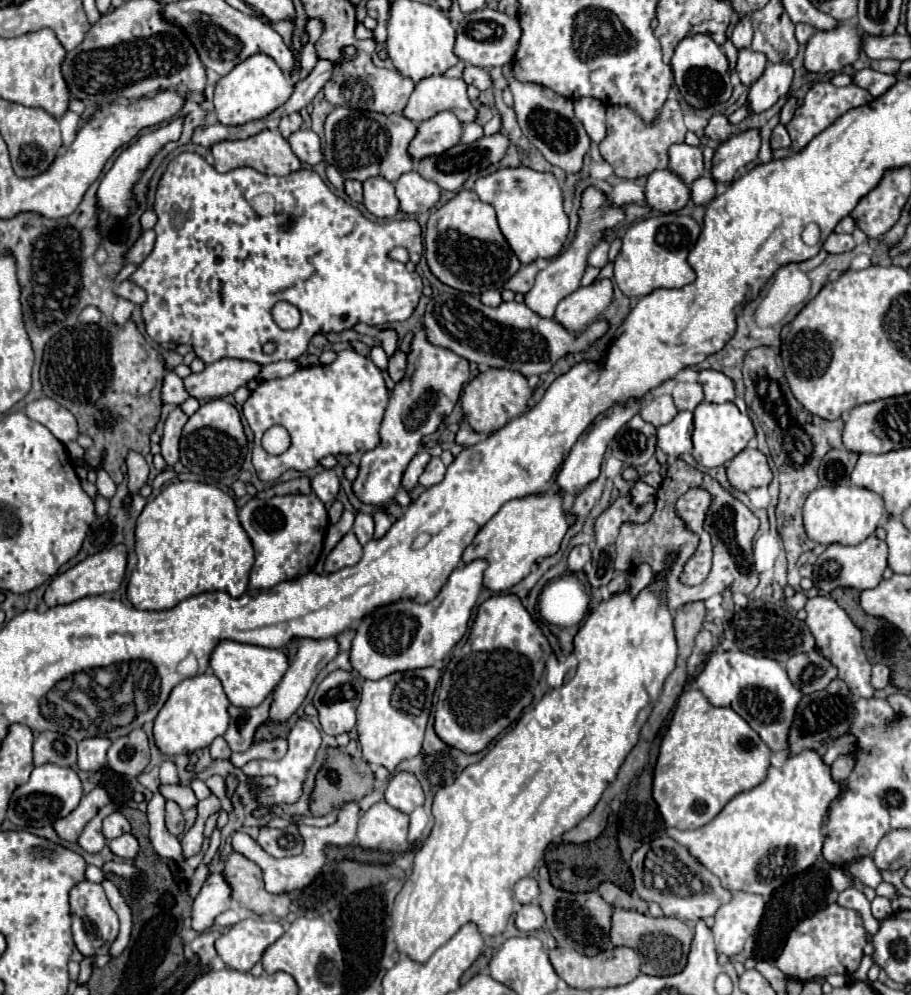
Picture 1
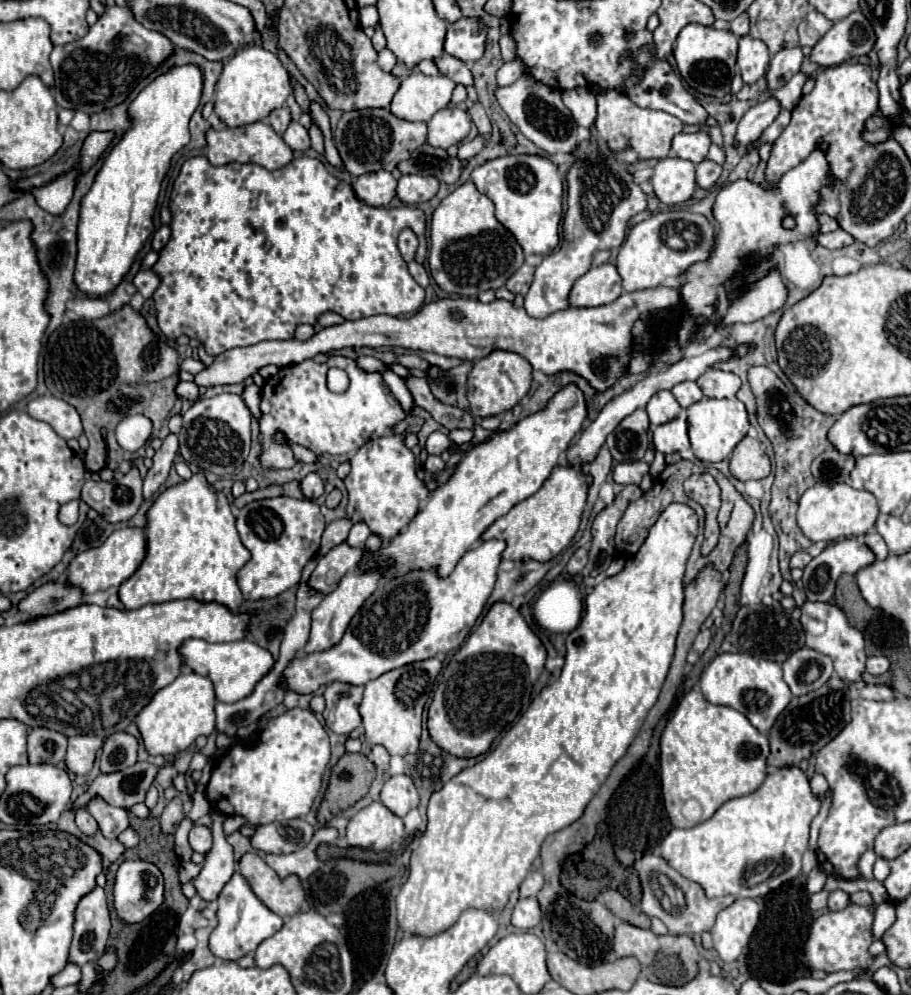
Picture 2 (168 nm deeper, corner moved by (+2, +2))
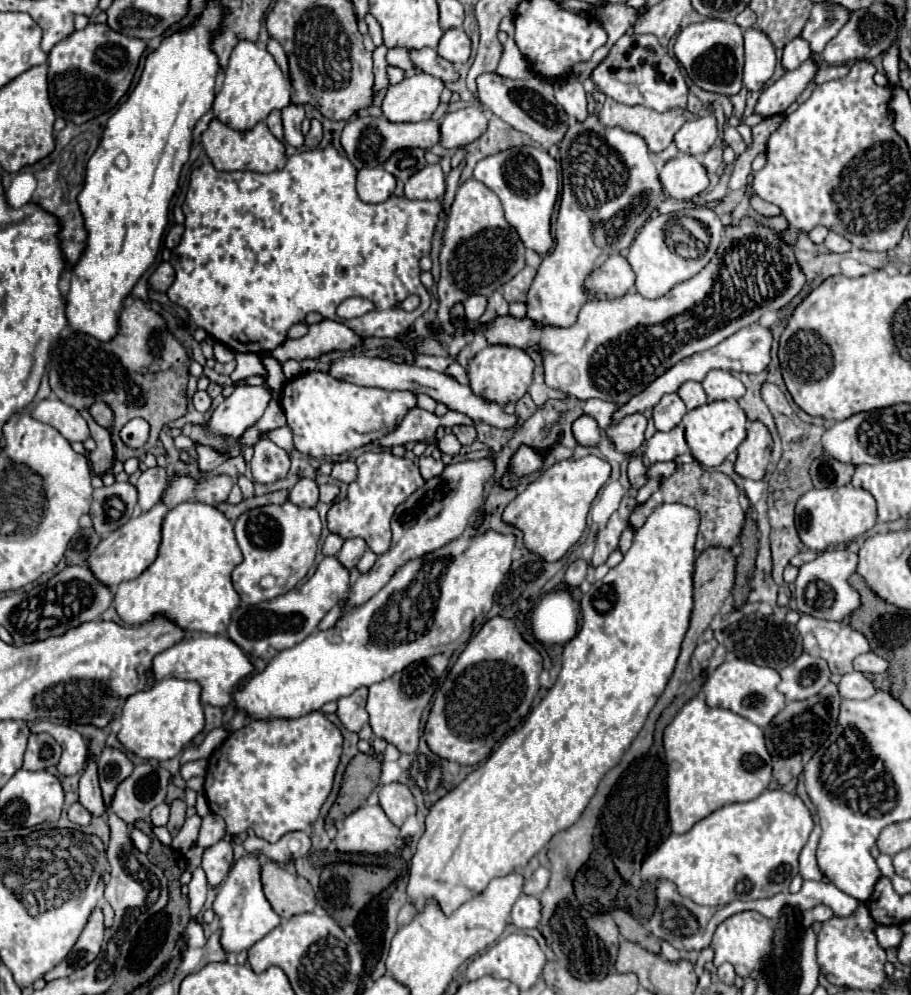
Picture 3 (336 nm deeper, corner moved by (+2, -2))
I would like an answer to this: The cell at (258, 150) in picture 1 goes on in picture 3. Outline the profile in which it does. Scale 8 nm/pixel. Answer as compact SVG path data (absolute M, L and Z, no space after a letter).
M212 118L210 126L202 132L202 146L212 160L216 170L252 170L252 172L274 172L282 170L286 164L284 144L274 138L264 122L258 122L252 130L238 132L222 124L218 118Z

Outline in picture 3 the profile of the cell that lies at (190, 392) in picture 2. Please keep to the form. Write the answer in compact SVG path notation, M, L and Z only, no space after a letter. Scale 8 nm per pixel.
M200 390L194 394L192 402L194 402L196 410L198 410L198 412L202 412L202 414L204 414L204 412L208 412L208 410L210 410L210 406L212 406L212 398L208 396L208 392L200 392Z

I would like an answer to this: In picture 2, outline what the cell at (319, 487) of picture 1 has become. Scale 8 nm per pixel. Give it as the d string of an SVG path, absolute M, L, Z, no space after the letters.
M310 472L300 484L302 484L302 492L308 500L316 500L324 494L324 482L316 472Z

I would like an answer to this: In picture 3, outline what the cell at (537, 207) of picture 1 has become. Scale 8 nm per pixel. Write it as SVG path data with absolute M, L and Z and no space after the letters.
M516 146L480 160L474 168L474 178L498 194L506 220L516 228L524 246L544 256L552 248L550 216L558 198L556 160L538 146Z

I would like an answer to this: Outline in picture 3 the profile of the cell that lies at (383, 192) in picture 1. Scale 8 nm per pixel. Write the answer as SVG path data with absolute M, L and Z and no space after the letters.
M362 168L358 170L356 178L356 190L362 202L378 204L382 200L388 200L394 194L396 180L386 172L384 168Z

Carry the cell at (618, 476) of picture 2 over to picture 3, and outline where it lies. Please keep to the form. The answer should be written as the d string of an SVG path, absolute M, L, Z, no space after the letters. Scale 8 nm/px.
M656 462L648 468L648 476L656 478L656 480L664 480L668 478L672 472L676 470L676 462Z

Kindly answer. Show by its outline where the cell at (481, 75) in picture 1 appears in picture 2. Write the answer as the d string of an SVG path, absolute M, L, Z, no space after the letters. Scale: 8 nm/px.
M444 54L442 60L434 60L440 68L440 72L444 76L448 76L450 80L454 80L456 84L464 84L464 86L472 86L474 84L474 76L472 76L472 70L468 64L464 64L462 60L450 56L450 54Z

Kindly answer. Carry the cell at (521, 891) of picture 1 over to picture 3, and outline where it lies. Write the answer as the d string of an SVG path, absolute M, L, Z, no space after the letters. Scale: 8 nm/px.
M540 866L532 878L524 884L524 894L530 894L530 896L540 896L542 890L548 886L548 880L550 880L550 870Z

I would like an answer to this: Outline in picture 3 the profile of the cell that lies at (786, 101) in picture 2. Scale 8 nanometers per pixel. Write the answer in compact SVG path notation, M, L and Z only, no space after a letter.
M844 64L844 66L822 66L818 70L818 76L816 76L816 84L824 84L828 80L836 80L836 78L842 78L850 72L850 66Z

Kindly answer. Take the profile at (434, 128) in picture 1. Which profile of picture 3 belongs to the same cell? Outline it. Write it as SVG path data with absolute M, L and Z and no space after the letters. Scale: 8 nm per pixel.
M466 106L444 116L440 134L444 148L462 148L480 138L488 128L488 118L480 106Z

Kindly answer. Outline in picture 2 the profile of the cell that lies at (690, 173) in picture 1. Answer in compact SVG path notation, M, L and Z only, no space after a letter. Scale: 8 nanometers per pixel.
M696 132L696 134L678 134L672 140L672 150L678 158L690 160L694 164L700 164L706 160L710 148L710 138L706 132Z

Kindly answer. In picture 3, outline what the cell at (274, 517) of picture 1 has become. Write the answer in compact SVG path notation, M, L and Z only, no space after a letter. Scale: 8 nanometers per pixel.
M284 502L280 506L268 504L244 512L234 522L236 542L244 554L242 564L232 572L232 586L244 604L258 604L286 594L310 570L316 558L322 522L314 508L300 508Z

